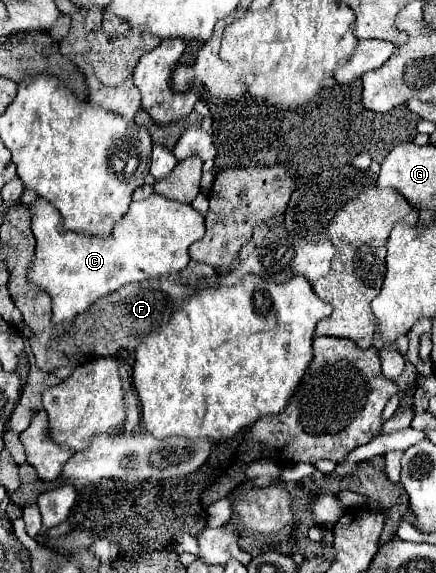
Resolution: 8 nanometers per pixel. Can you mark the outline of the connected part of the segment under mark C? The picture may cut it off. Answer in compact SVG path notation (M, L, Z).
M151 194L141 202L131 202L127 214L113 226L109 236L85 236L63 230L57 210L41 196L27 208L37 240L27 280L51 296L51 324L57 334L67 332L75 318L95 300L115 292L127 282L141 282L183 270L191 260L189 246L205 234L203 216L199 212L189 204L179 204L159 194Z

